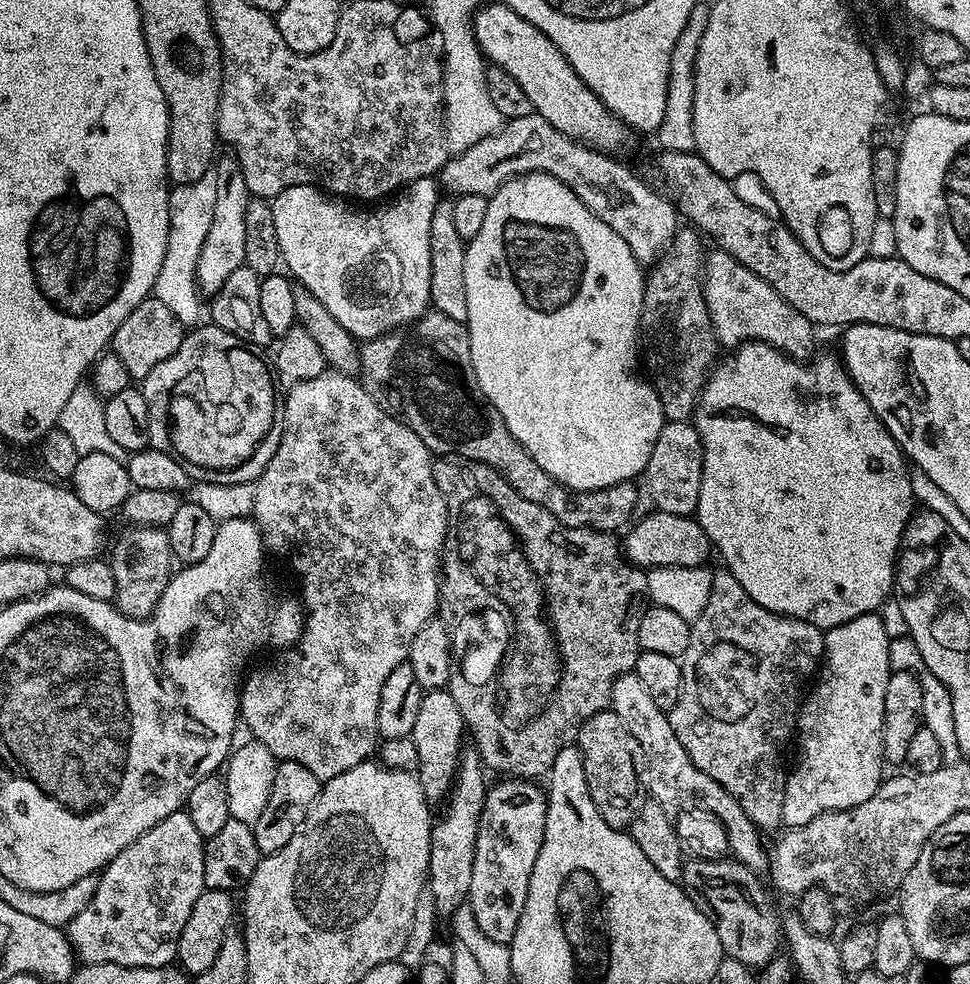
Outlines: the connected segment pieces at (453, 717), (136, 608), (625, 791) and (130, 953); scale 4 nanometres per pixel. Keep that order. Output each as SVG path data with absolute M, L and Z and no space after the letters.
M433 688L425 691L422 706L418 706L418 715L414 721L411 737L418 750L416 772L422 786L422 794L428 799L429 805L439 805L448 799L452 781L456 779L456 767L460 765L460 754L466 744L462 710L447 690Z
M125 527L125 532L116 540L112 548L110 563L114 570L116 582L116 599L114 601L123 616L147 618L158 606L168 581L174 575L174 557L170 538L162 528Z
M605 710L594 714L580 728L578 747L582 754L582 766L586 770L586 786L590 786L590 798L594 798L598 814L602 814L611 828L627 829L646 799L642 791L636 739L630 730L626 730L622 718L618 718L616 712Z
M181 810L162 818L158 826L146 830L126 850L122 850L99 873L94 890L86 910L74 918L66 929L66 935L72 944L75 955L81 965L117 964L131 968L166 968L176 960L178 938L194 902L206 890L204 887L204 846L206 838L198 834L194 822L190 822L187 811Z

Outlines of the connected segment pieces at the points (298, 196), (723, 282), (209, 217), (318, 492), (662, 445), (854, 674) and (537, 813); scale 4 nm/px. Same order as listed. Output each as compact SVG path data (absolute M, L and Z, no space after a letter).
M431 176L418 178L413 184L407 185L399 194L393 195L387 202L373 207L376 208L373 212L352 212L353 205L351 203L325 192L322 188L317 188L314 184L290 186L286 190L282 190L282 194L273 196L270 200L272 213L274 214L274 227L278 230L278 246L280 247L280 259L283 267L285 269L288 267L289 270L287 269L287 271L290 273L291 279L310 290L311 294L314 294L318 301L322 302L327 310L330 310L330 314L357 341L373 340L374 337L382 336L399 326L411 325L430 308L432 299L430 294L430 221L434 218L434 210L441 199L441 189L438 187L437 181Z
M719 250L707 253L702 264L704 301L716 331L717 341L728 350L735 350L745 342L759 342L777 348L779 352L792 357L793 360L807 361L813 355L812 343L815 342L814 325L774 286L762 282L754 270L750 270L742 262L738 262L730 254Z
M207 172L192 183L177 184L170 191L170 234L167 236L166 256L158 272L153 288L153 297L165 303L185 326L195 325L199 320L203 299L197 286L197 260L206 242L206 235L214 219L215 173Z
M325 370L318 374L318 378L298 382L287 389L284 401L284 433L278 442L278 450L274 450L274 458L270 458L266 470L262 470L262 474L254 482L256 493L251 519L260 527L265 549L271 555L273 552L278 559L285 560L292 567L293 574L300 579L298 596L305 611L304 630L291 653L292 664L268 664L265 668L256 669L253 667L243 677L240 716L252 731L255 743L265 744L276 755L277 761L302 762L302 766L306 766L306 770L310 770L310 774L314 774L321 782L358 766L377 751L378 698L382 694L382 685L398 665L407 661L414 634L418 634L418 630L422 630L422 626L426 626L426 622L437 615L440 602L440 557L448 533L450 509L434 482L433 459L433 453L429 452L422 438L418 438L418 434L405 426L403 420L391 415L387 408L380 405L355 375Z
M669 420L654 442L650 462L642 473L648 496L655 507L666 514L692 516L698 506L702 486L702 442L695 423L688 420Z
M876 612L859 616L824 632L824 654L818 669L820 684L811 685L812 693L810 688L803 697L796 717L800 757L796 760L796 769L787 773L784 782L782 824L785 829L806 826L806 822L814 822L814 818L827 812L862 806L866 798L879 790L886 769L882 742L886 686L893 673L888 641L886 629Z
M519 778L499 782L489 787L484 799L474 846L474 874L466 902L474 910L474 918L478 918L486 938L511 945L518 918L522 918L522 906L526 906L530 874L534 874L534 862L538 862L538 850L542 850L548 802L539 783Z

